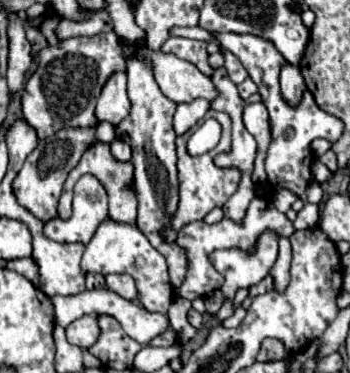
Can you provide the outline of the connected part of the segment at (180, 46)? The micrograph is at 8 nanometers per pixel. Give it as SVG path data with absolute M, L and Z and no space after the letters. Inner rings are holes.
M169 37L163 47L163 53L173 53L179 59L185 59L189 63L193 63L203 75L211 77L213 75L213 67L209 65L209 53L207 53L207 43L205 41L193 41L193 39L183 39L183 37Z

